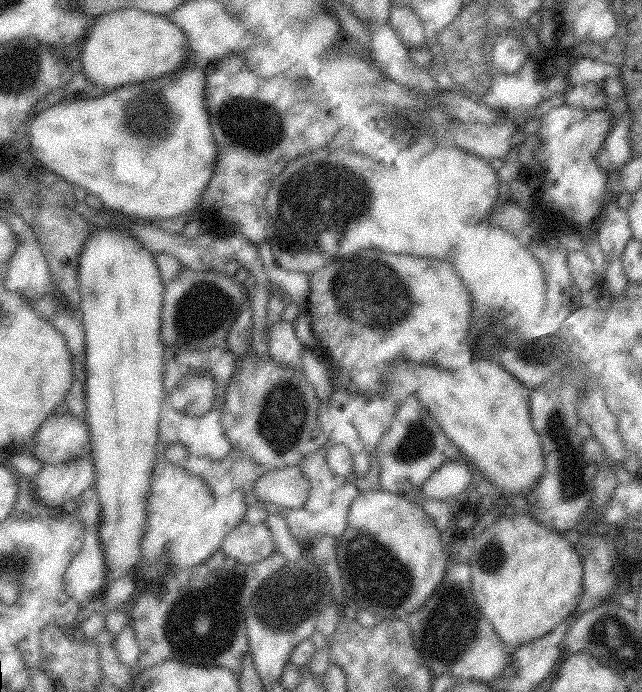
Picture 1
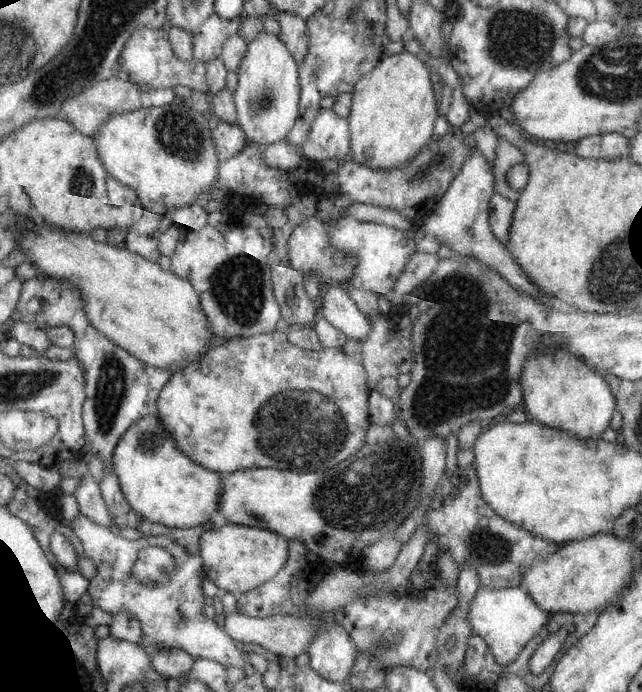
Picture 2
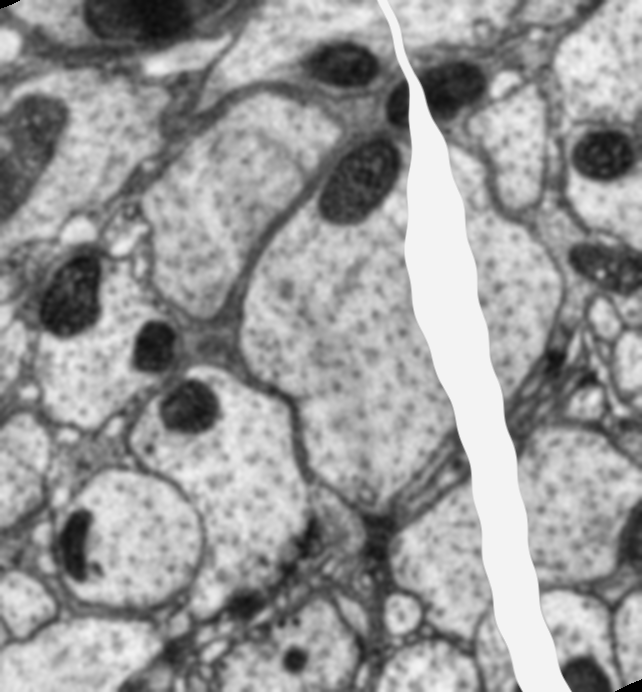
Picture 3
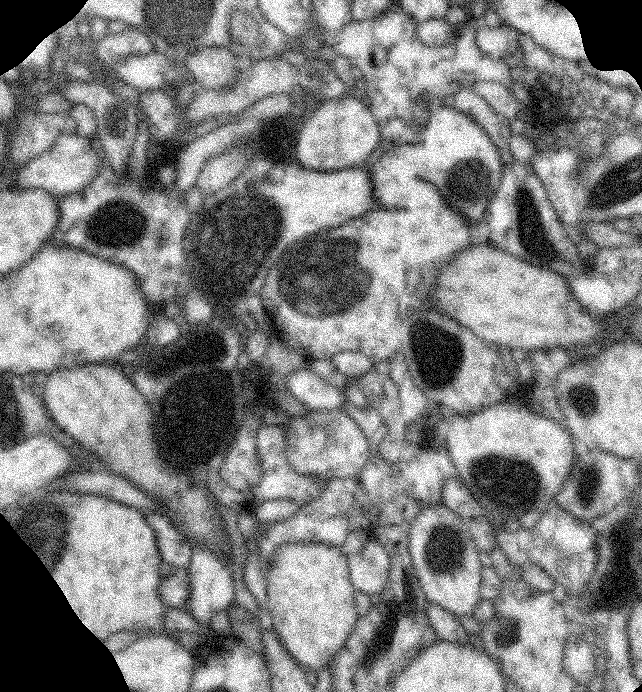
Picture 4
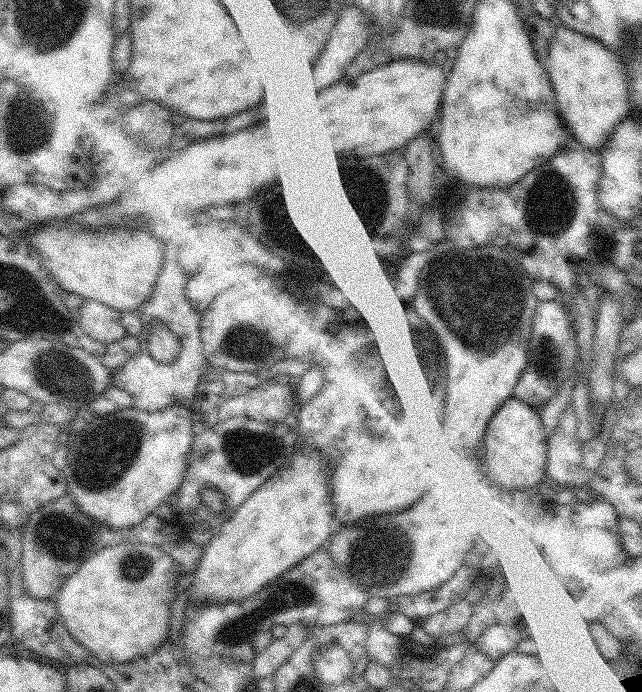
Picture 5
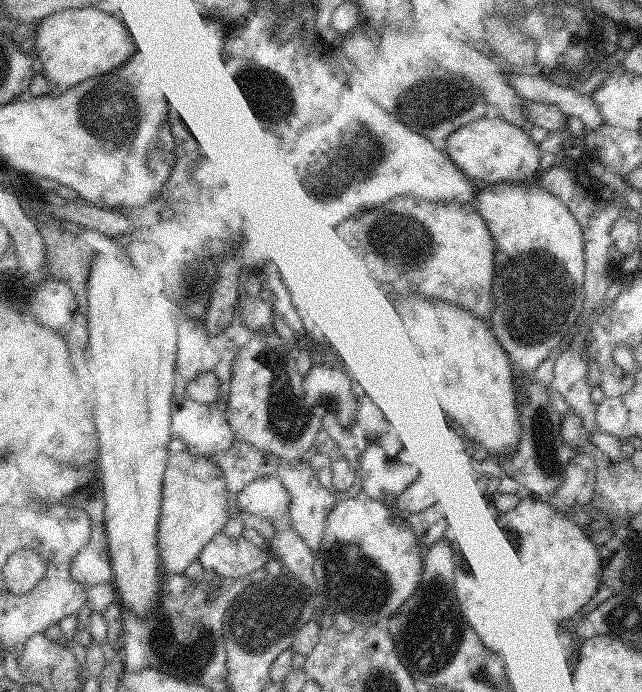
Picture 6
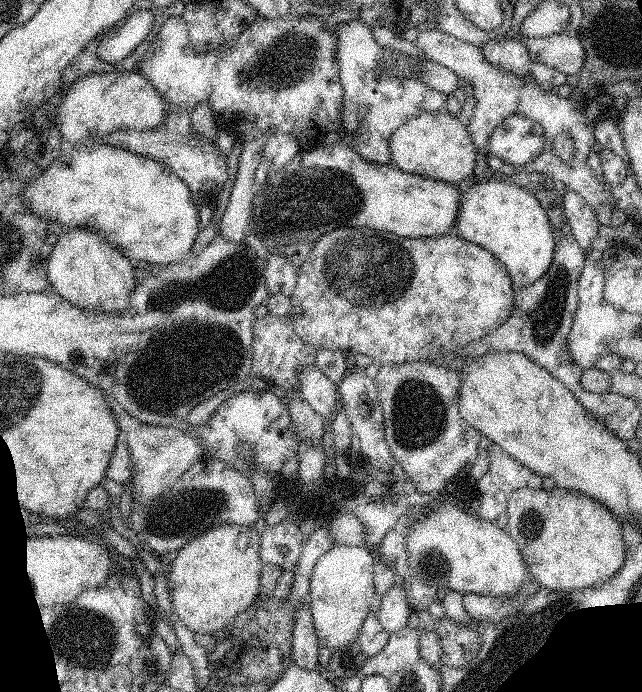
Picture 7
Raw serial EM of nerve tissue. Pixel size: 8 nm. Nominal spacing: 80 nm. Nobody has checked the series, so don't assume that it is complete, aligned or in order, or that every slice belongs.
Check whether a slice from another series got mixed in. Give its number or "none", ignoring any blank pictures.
3

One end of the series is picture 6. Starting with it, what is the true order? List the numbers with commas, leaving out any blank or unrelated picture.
6, 1, 5, 4, 2, 7

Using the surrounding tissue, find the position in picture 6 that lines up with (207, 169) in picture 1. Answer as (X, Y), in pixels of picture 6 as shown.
(174, 166)

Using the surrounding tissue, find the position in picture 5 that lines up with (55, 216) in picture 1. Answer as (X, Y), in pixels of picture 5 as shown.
(424, 31)

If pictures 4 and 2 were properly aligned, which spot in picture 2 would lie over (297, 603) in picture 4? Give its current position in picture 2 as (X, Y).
(404, 124)

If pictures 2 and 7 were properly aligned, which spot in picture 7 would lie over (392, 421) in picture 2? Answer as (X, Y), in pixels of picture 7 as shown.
(272, 271)

